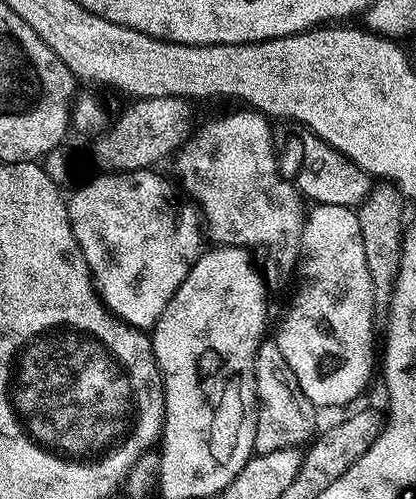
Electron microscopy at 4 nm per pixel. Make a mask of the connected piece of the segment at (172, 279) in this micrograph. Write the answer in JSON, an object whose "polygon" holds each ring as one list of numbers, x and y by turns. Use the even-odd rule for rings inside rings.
{"polygon":[[153,169,104,172,86,182,66,203,68,220,88,264,95,287,111,313,137,330,149,331,160,320,168,300,184,284,190,267,203,253,202,234,190,218,181,218,174,207,174,190]]}

